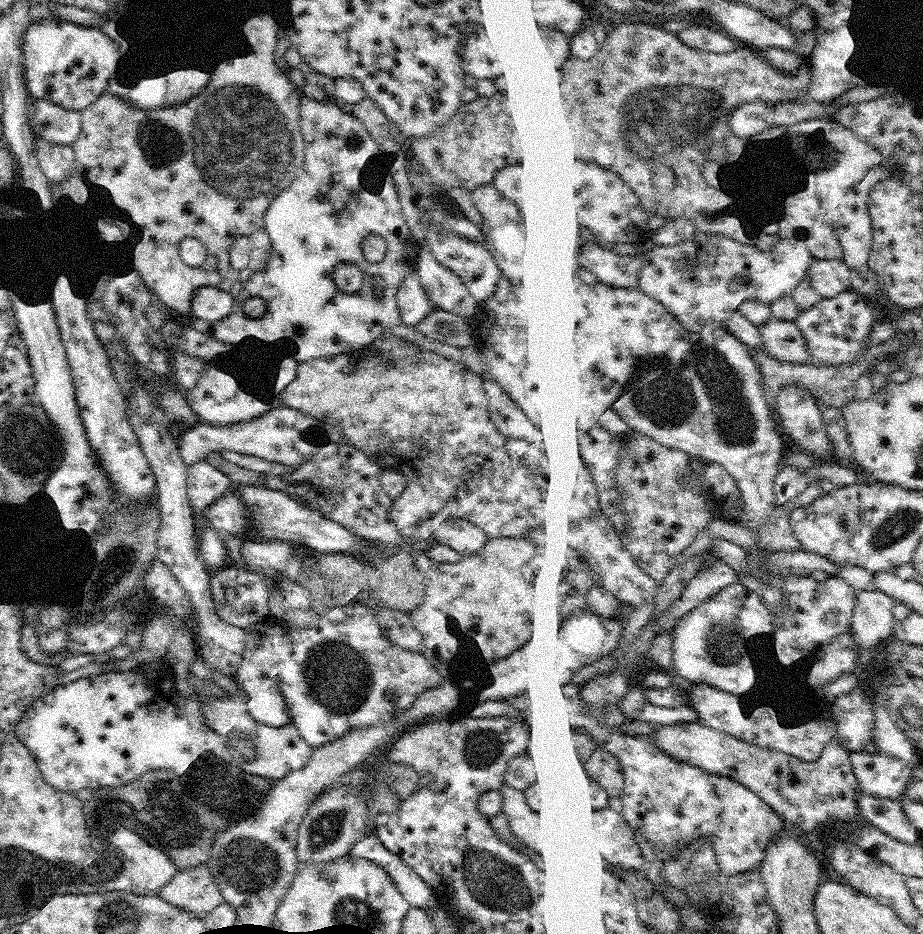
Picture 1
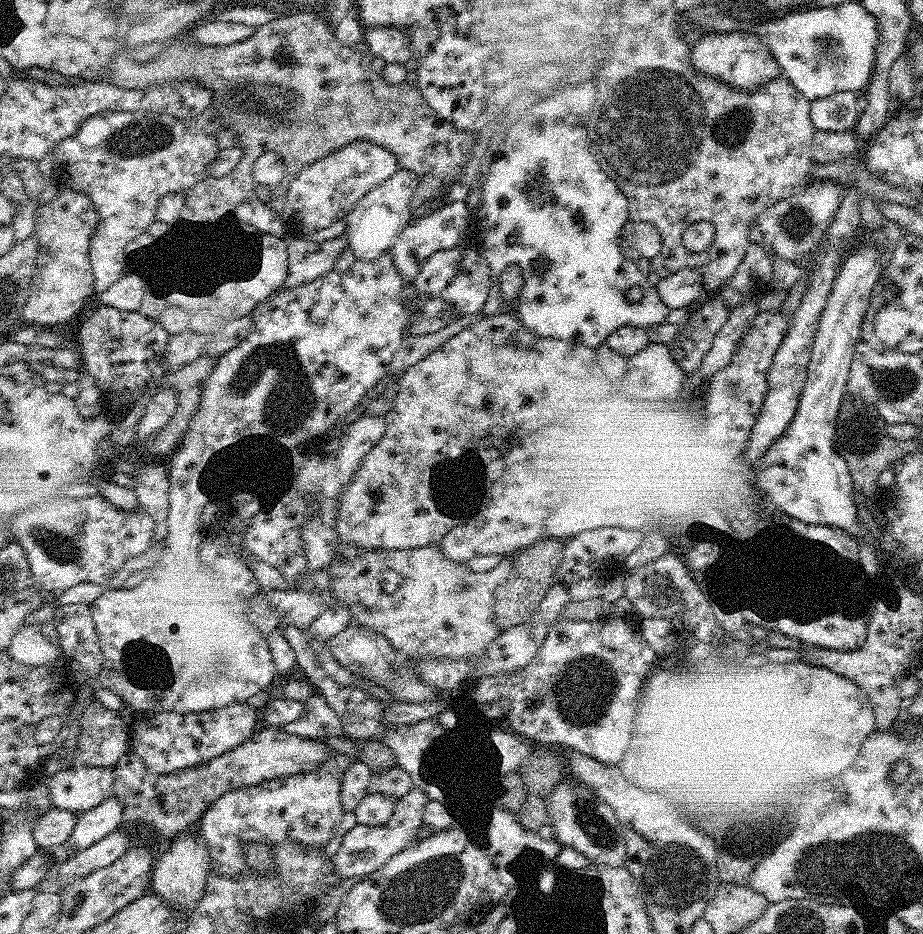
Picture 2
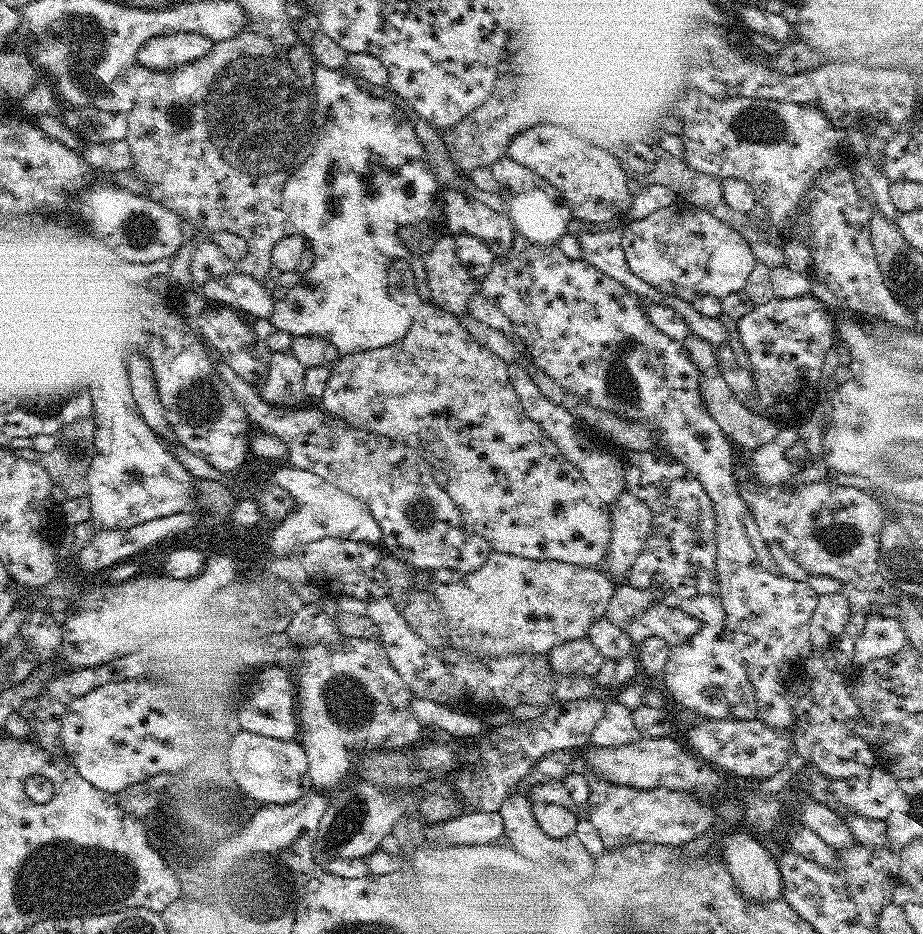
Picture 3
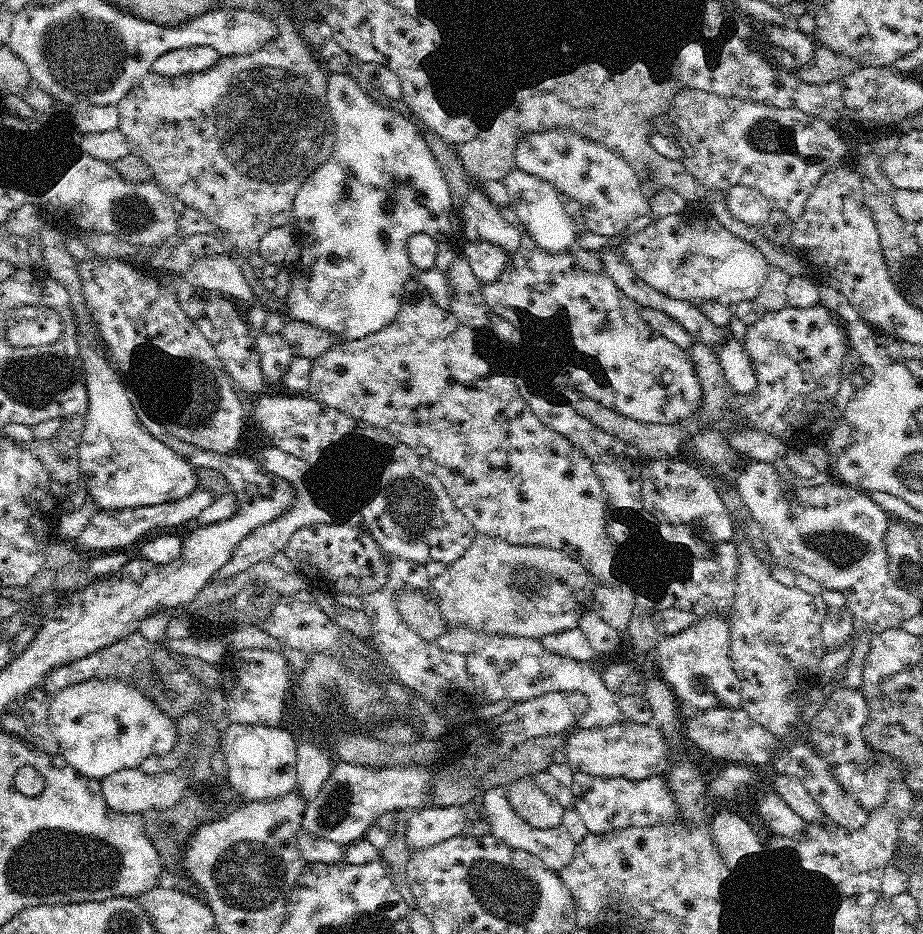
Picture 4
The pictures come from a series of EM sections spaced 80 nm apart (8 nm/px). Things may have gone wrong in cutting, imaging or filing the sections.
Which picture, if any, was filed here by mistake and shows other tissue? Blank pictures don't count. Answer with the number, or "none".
none

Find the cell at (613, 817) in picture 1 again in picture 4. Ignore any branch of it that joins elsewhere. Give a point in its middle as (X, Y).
(555, 847)

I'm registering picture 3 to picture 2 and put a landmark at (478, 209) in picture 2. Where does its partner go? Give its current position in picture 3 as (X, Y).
(432, 198)

